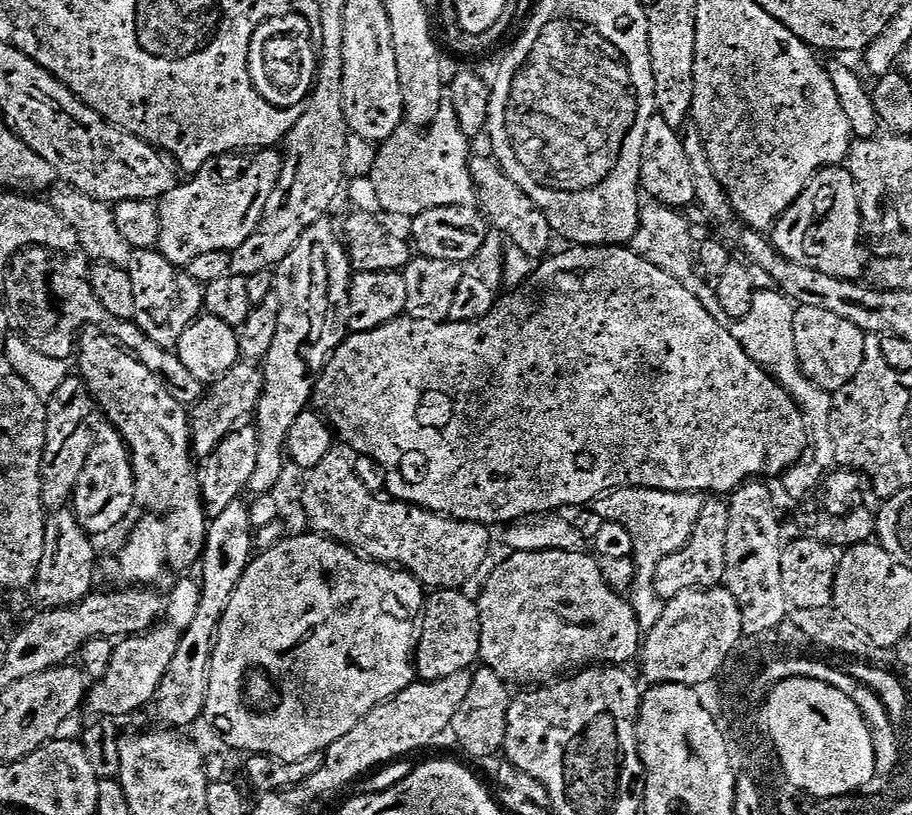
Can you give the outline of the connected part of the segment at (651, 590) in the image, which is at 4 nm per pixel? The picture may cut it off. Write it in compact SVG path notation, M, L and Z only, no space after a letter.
M617 488L595 501L595 512L613 520L626 530L634 542L631 559L636 560L636 581L632 584L630 603L640 620L641 629L649 630L660 623L662 601L656 594L656 567L670 554L681 552L692 536L702 514L705 497L699 492L664 492L661 488Z

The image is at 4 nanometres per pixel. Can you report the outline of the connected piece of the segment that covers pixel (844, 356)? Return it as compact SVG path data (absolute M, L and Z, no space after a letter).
M799 306L794 314L794 350L798 350L798 362L805 381L817 384L817 389L831 394L846 386L858 366L864 361L865 333L858 326L830 314L830 310L817 310L814 306Z

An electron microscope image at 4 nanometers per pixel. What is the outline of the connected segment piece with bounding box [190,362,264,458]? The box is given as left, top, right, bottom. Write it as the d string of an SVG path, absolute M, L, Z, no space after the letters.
M241 362L226 374L217 384L211 385L204 395L191 405L191 443L197 457L211 457L216 447L234 429L241 427L244 420L255 413L260 404L260 396L264 393L264 373L255 363Z

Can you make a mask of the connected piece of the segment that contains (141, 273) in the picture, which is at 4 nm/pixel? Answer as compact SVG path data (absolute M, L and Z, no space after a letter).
M135 250L126 265L134 282L134 323L158 346L175 349L186 330L205 311L204 288L179 264L172 264L158 250Z

